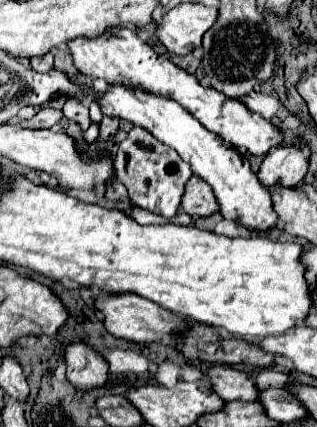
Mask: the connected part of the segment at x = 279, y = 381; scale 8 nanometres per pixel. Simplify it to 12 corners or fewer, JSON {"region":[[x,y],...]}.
{"region":[[272,368],[260,370],[254,384],[260,390],[286,388],[288,376]]}

